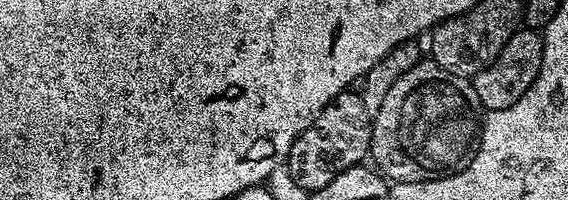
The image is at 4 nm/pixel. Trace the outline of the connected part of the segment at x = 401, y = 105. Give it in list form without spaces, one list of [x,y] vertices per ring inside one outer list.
[[[420,60],[401,76],[401,80],[397,80],[397,84],[393,84],[393,88],[389,88],[381,108],[373,116],[369,158],[374,169],[392,183],[432,182],[469,168],[473,156],[479,151],[482,133],[483,118],[474,85],[466,77],[450,74],[435,62]]]

